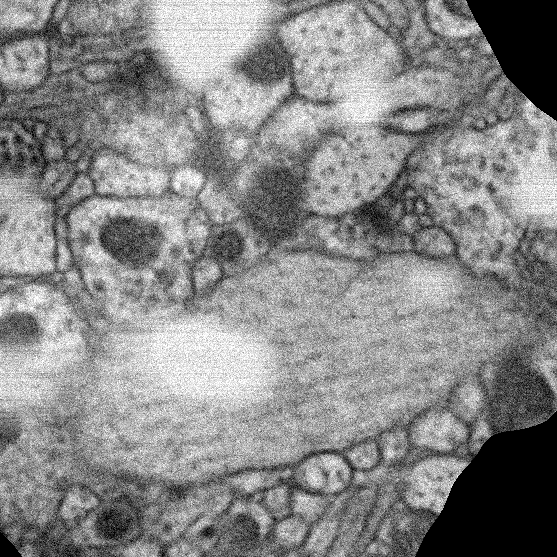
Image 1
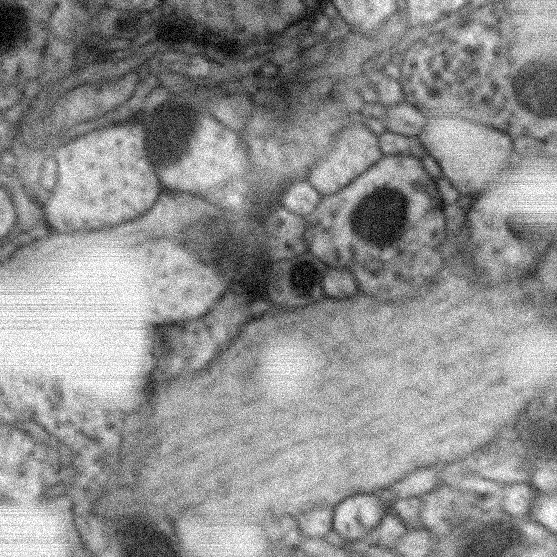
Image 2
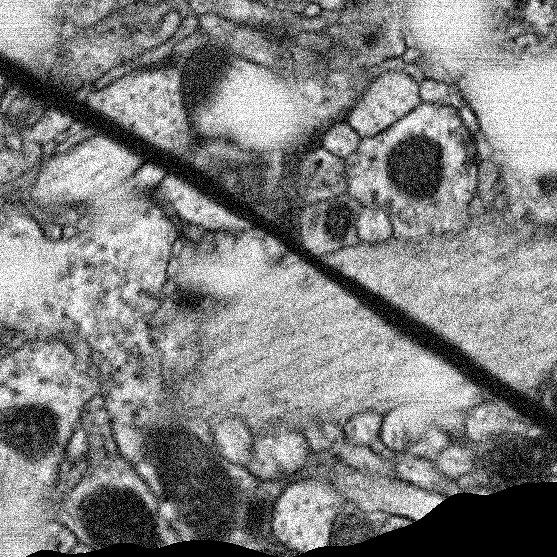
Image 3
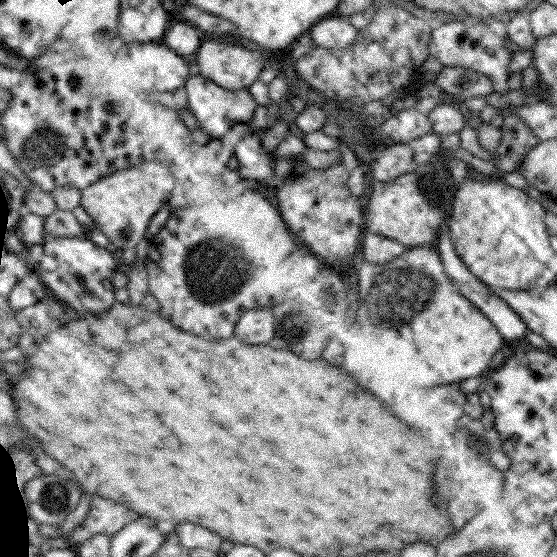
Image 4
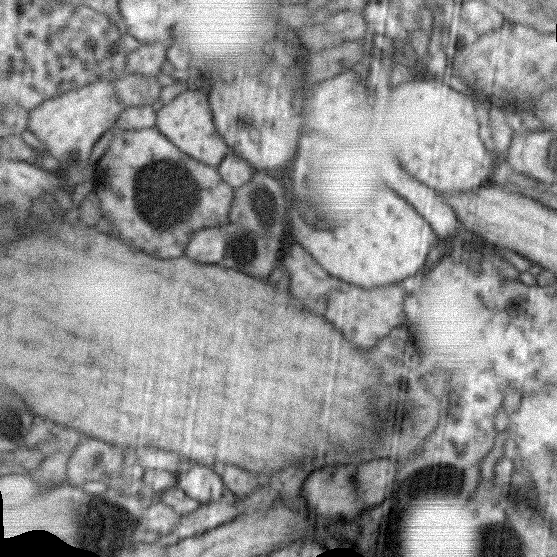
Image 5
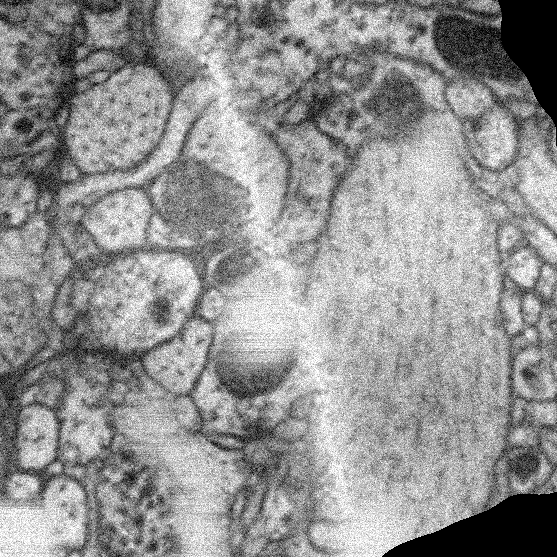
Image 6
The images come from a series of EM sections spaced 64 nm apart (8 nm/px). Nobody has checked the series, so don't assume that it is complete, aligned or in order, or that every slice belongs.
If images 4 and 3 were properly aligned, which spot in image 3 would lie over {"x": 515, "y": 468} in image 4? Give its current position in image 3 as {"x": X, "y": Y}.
{"x": 140, "y": 326}

